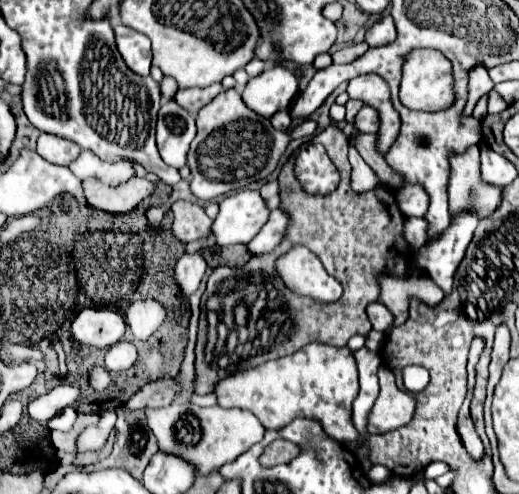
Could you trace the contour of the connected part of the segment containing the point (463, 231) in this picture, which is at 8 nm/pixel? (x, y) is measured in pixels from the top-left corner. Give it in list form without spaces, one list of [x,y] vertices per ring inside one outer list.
[[[473,212],[459,214],[453,218],[451,226],[439,238],[435,238],[429,246],[417,252],[419,268],[433,278],[433,282],[445,292],[445,296],[451,294],[453,276],[461,260],[465,258],[467,246],[473,240],[477,222],[479,220]]]

